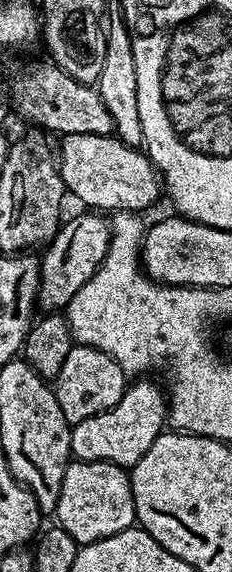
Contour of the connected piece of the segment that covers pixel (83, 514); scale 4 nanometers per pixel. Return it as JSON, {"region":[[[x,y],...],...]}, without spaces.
{"region":[[[71,460],[60,483],[57,517],[57,524],[72,535],[79,546],[93,545],[108,535],[131,528],[136,518],[129,472],[107,461]]]}

